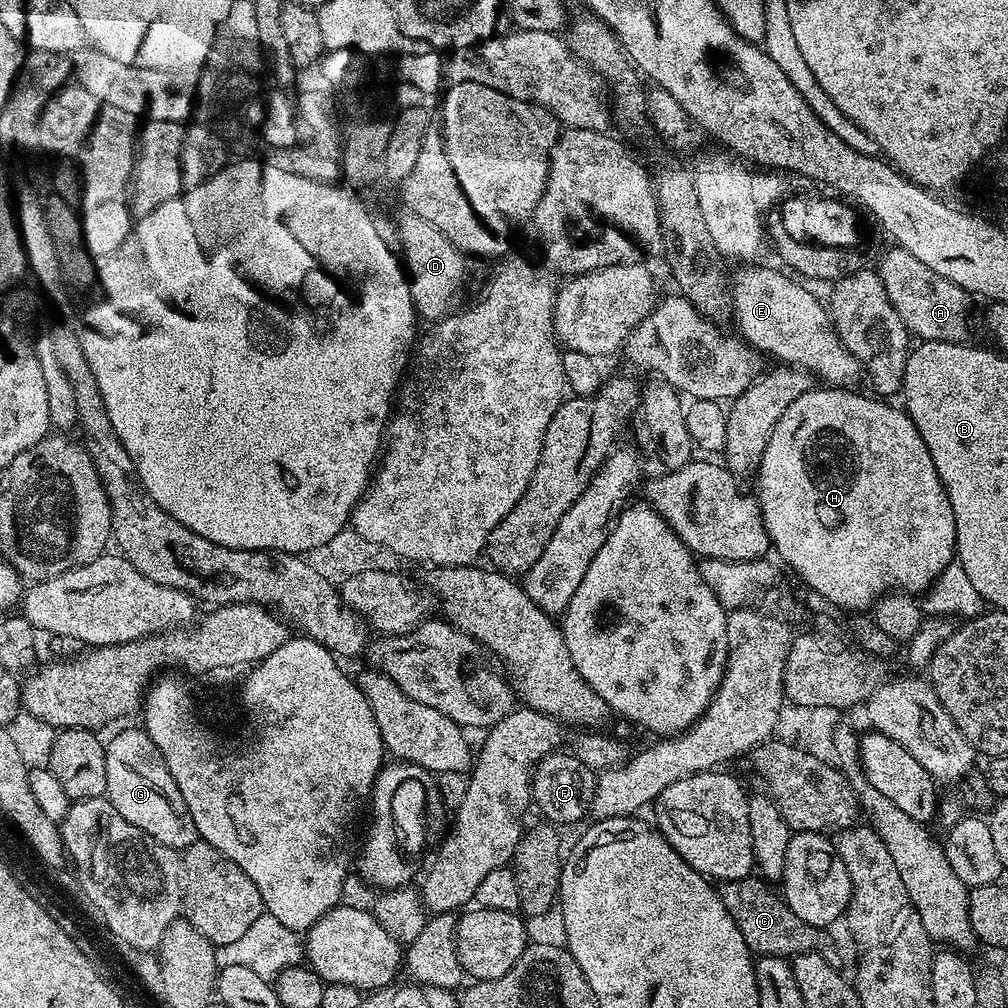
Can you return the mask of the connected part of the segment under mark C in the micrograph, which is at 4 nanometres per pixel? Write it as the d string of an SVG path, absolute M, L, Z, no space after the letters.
M749 874L740 880L725 880L718 891L730 918L738 926L746 946L757 957L783 956L795 958L805 956L807 952L818 952L831 968L840 968L840 952L832 941L831 931L813 928L811 924L802 922L794 910L790 910L779 891L771 892L769 885L759 875Z

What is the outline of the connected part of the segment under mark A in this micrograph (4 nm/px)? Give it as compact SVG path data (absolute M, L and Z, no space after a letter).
M892 246L889 249L889 252L880 260L878 273L881 284L888 295L888 300L892 304L893 313L901 316L901 320L908 328L909 333L920 342L937 340L947 344L965 343L969 339L968 300L970 300L970 294L962 286L942 278L942 274L934 274L934 270L930 270L930 266L925 266L924 263L918 262L918 258L914 258L914 254L910 254L904 248Z

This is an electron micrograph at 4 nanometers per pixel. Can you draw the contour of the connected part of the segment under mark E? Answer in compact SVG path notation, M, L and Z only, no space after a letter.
M744 266L740 272L740 277L730 288L730 316L740 327L739 335L743 337L755 349L759 350L765 357L773 356L774 361L781 365L795 366L797 369L803 369L809 374L820 375L825 385L851 389L856 379L861 379L862 369L859 361L851 356L841 344L836 332L832 327L832 320L829 316L829 309L811 292L803 283L795 279L790 280L780 272L768 268L752 268L756 266Z

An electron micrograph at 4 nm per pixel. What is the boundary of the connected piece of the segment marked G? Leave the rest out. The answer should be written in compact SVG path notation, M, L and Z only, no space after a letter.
M143 727L124 728L111 741L107 741L104 753L106 754L106 798L138 830L150 834L162 846L170 846L177 850L189 848L197 840L194 818L190 818L190 810L182 798L182 790L178 790L178 782L170 774L158 746L154 744Z

